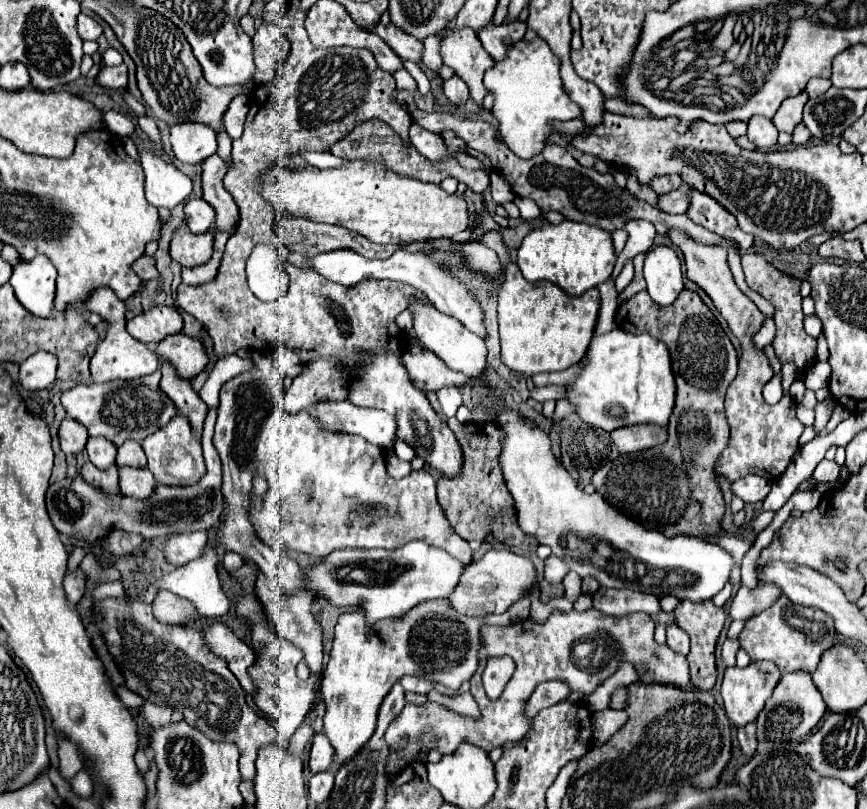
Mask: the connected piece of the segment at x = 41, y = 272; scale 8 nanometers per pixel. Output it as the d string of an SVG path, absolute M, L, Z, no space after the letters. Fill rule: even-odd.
M35 256L31 262L19 260L13 268L13 276L9 284L17 300L33 312L33 316L49 318L53 312L53 298L55 298L55 266L43 256Z

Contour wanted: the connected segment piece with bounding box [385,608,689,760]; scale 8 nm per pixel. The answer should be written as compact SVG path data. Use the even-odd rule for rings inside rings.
M589 608L585 612L577 612L577 610L571 610L569 614L563 614L563 612L553 612L545 622L535 622L533 618L527 618L527 620L521 620L517 624L511 624L511 626L481 626L481 660L479 660L479 668L477 672L473 674L471 678L471 694L475 698L475 702L479 704L479 718L471 718L471 716L459 716L459 714L453 714L433 702L427 702L423 706L415 706L415 704L407 704L403 708L403 712L389 724L387 732L385 732L385 740L387 744L395 746L403 740L403 736L409 738L409 746L407 746L407 756L409 760L413 760L415 752L417 752L417 736L425 730L425 728L431 728L437 738L439 738L439 744L437 744L437 750L441 754L453 754L463 742L469 742L473 746L479 746L481 750L485 752L491 752L493 748L497 746L503 746L505 742L517 742L521 740L529 728L523 728L523 726L529 726L527 718L523 716L525 712L525 700L529 700L529 694L533 694L533 690L537 688L537 684L545 682L545 680L565 680L573 692L583 692L585 696L589 696L605 678L609 678L615 670L615 666L619 664L619 656L621 660L629 660L633 664L643 664L645 670L649 672L649 676L645 676L647 680L645 682L657 682L657 684L673 684L673 686L685 686L689 684L689 665L685 656L673 652L667 644L659 646L655 640L653 640L653 630L655 630L655 624L651 620L649 614L643 614L643 612L637 612L637 614L627 614L627 616L605 616L601 614L599 610L595 608ZM491 656L511 656L515 660L515 672L509 680L509 684L505 686L503 694L493 702L485 696L485 690L481 688L481 672L485 668L485 662L487 658Z

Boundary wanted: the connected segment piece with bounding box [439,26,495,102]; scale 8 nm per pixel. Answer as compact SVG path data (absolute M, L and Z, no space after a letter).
M445 28L439 32L441 36L441 58L443 64L451 66L455 74L459 74L471 92L475 102L481 102L487 94L483 86L483 72L493 66L493 58L481 46L477 32L471 28Z

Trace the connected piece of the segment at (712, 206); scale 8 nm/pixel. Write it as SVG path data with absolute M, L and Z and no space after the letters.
M687 188L687 194L691 196L691 208L689 208L687 216L689 216L695 224L705 226L707 230L719 234L721 238L735 240L741 250L751 248L753 236L747 234L747 232L743 232L743 230L739 228L737 220L735 220L723 206L719 206L717 200L713 200L711 196L701 194L701 192L697 192L697 190L691 190L691 188Z

